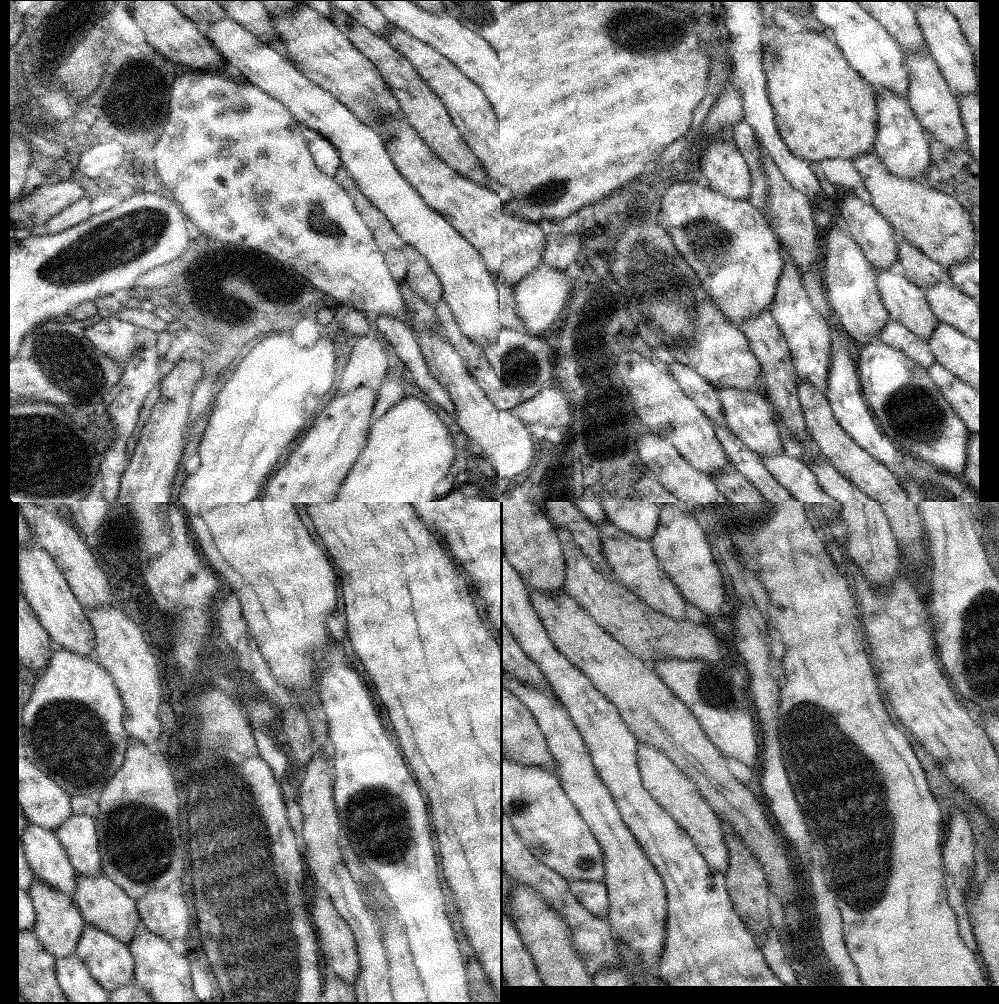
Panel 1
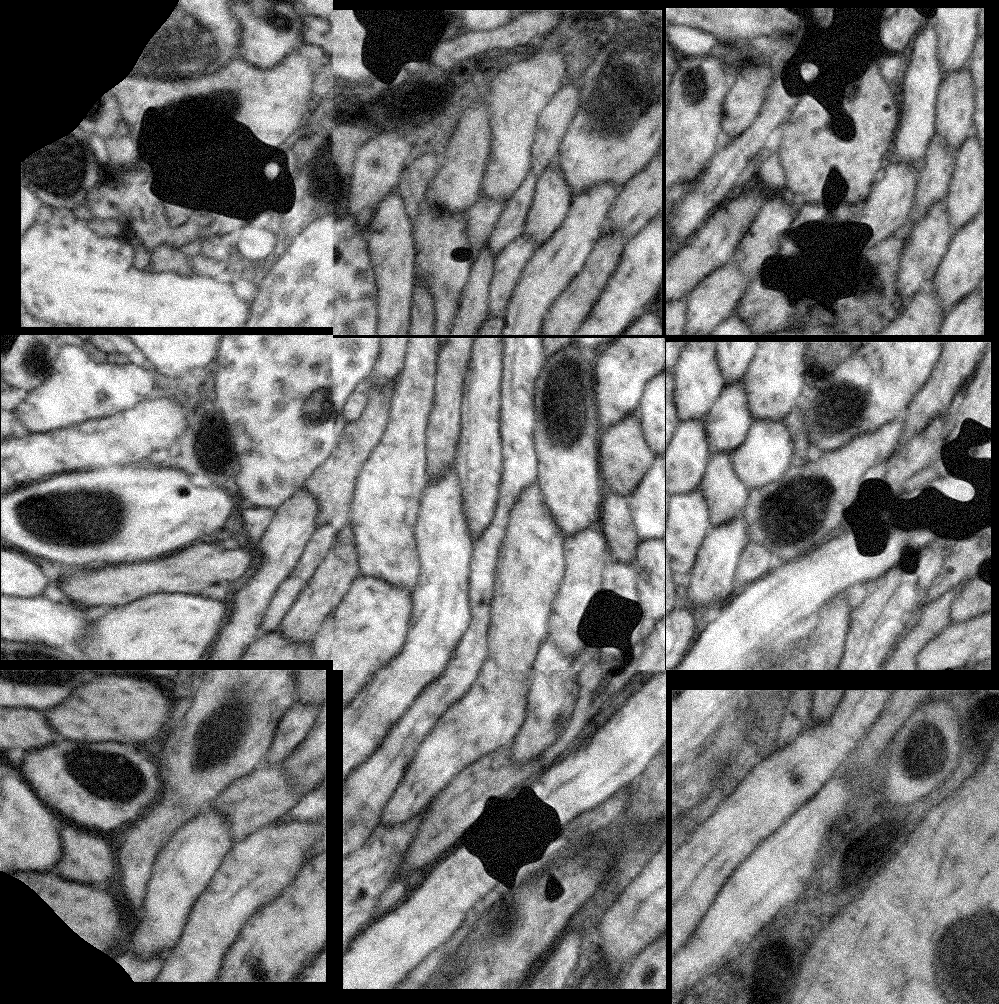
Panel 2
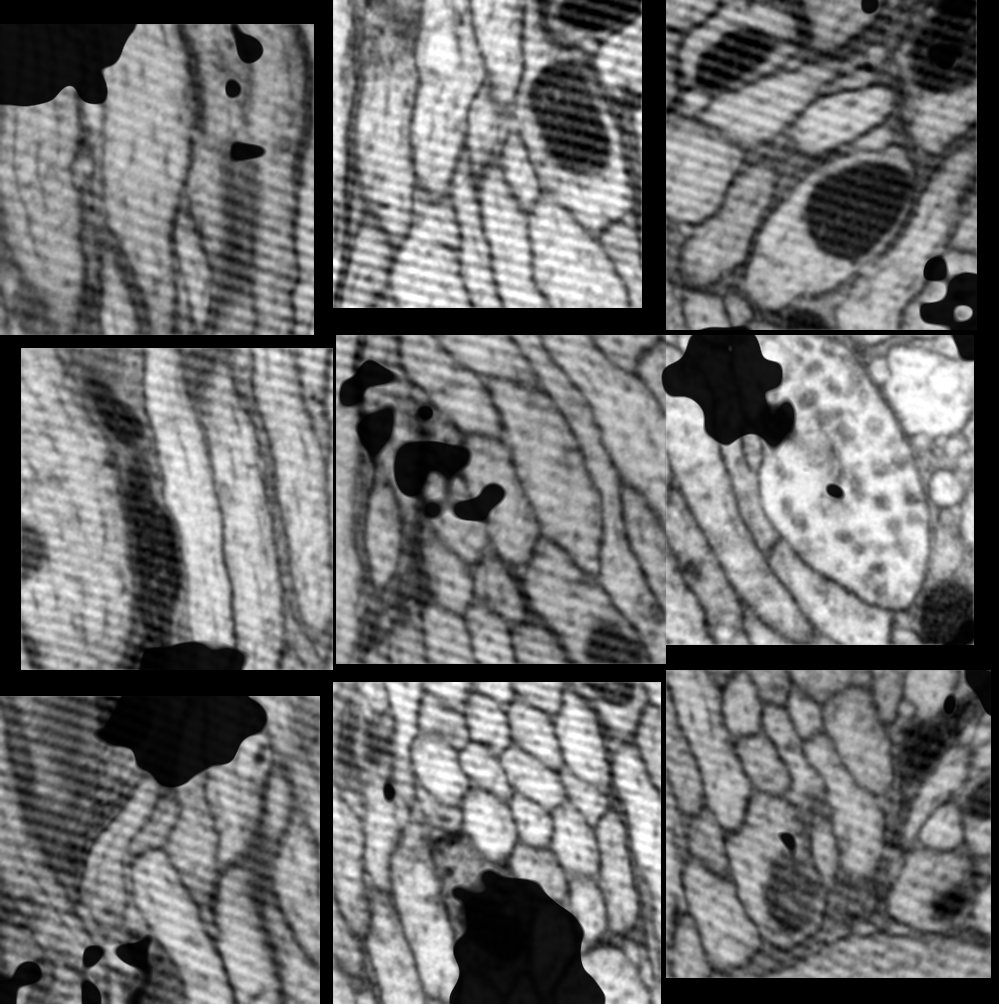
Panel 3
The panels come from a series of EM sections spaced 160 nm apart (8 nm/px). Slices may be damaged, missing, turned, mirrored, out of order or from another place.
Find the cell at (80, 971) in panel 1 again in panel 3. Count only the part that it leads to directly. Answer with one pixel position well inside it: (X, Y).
(491, 639)

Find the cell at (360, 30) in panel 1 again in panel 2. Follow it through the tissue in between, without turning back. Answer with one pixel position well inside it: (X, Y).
(445, 424)

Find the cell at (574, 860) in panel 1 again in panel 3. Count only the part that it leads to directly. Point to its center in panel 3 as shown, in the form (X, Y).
(574, 274)

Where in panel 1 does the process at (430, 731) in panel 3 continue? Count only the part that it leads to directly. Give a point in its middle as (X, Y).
(100, 902)

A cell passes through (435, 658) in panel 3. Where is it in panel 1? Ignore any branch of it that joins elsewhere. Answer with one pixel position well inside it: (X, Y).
(109, 960)

